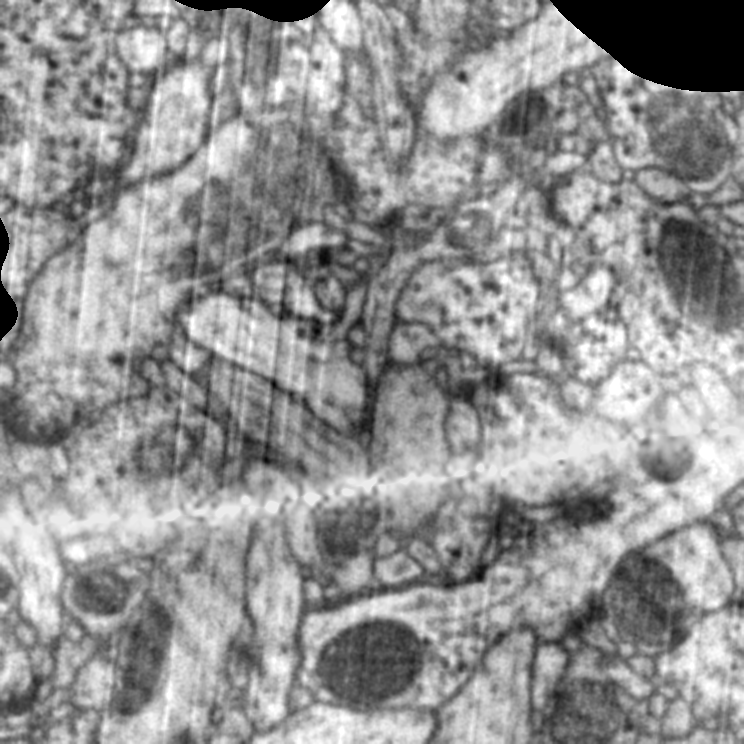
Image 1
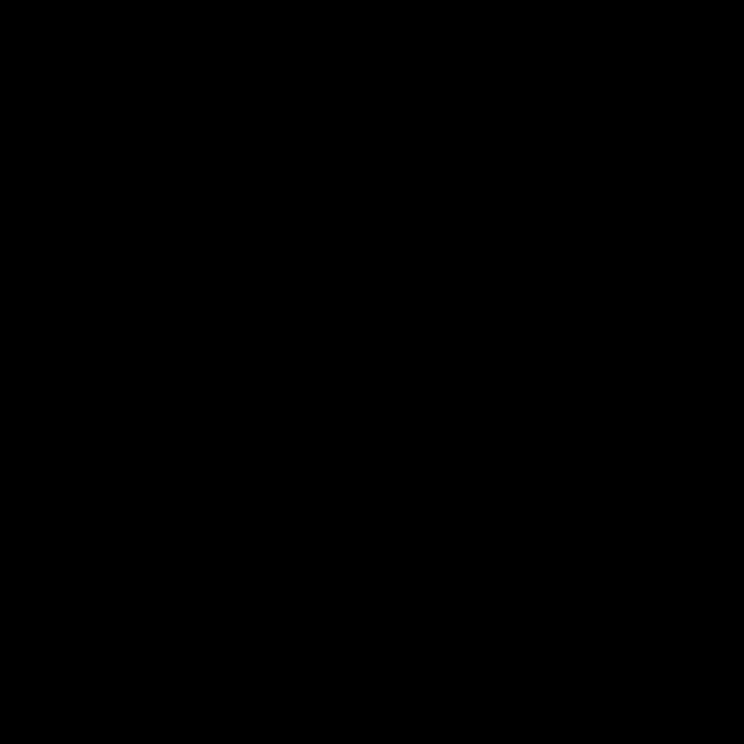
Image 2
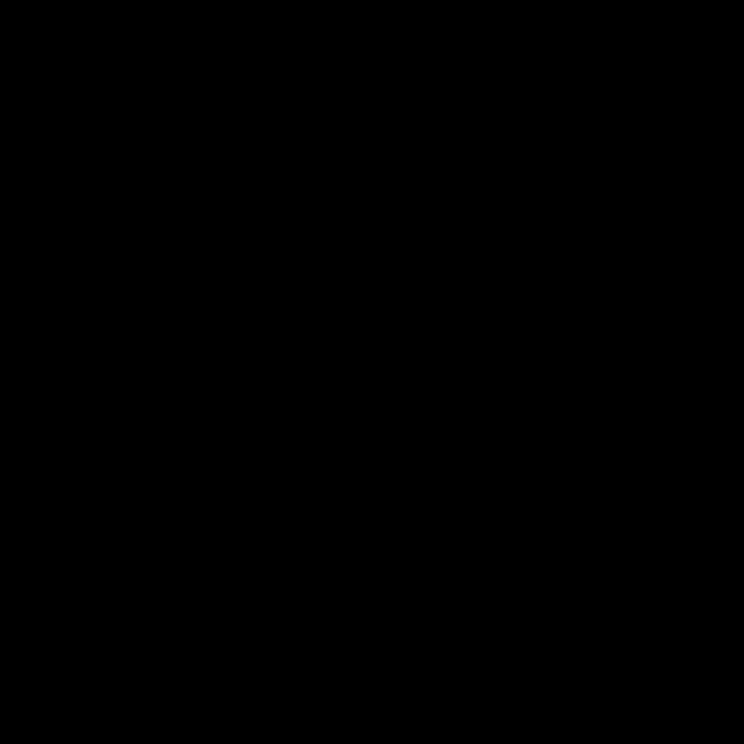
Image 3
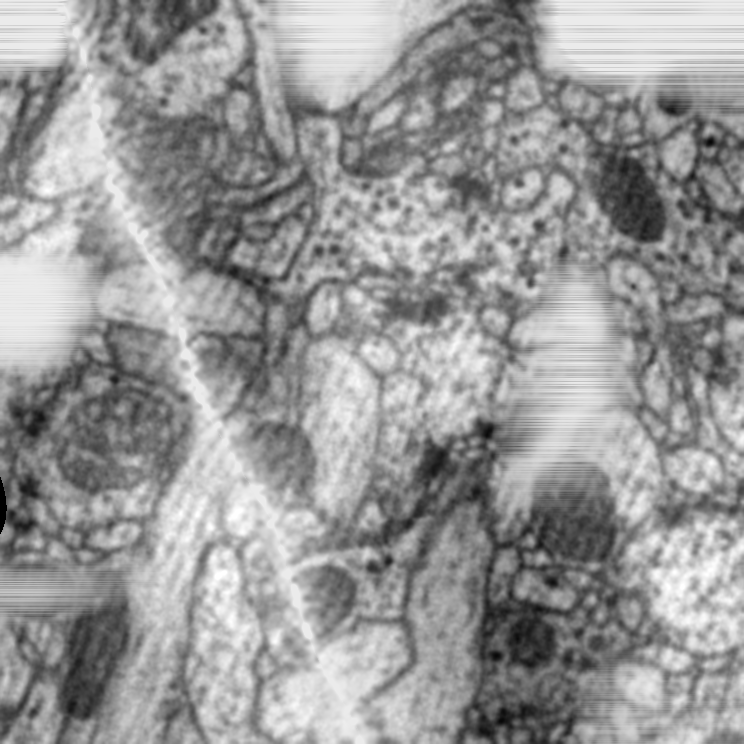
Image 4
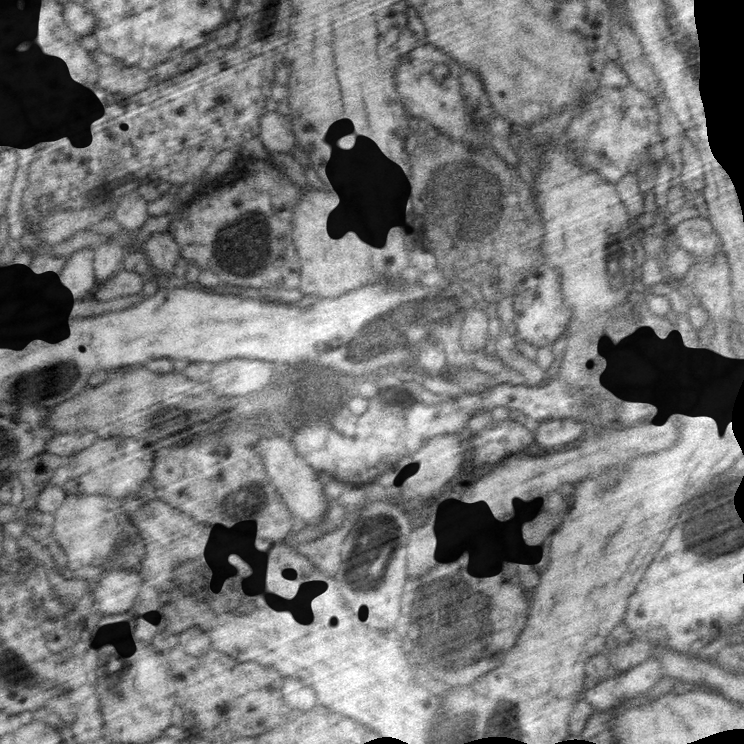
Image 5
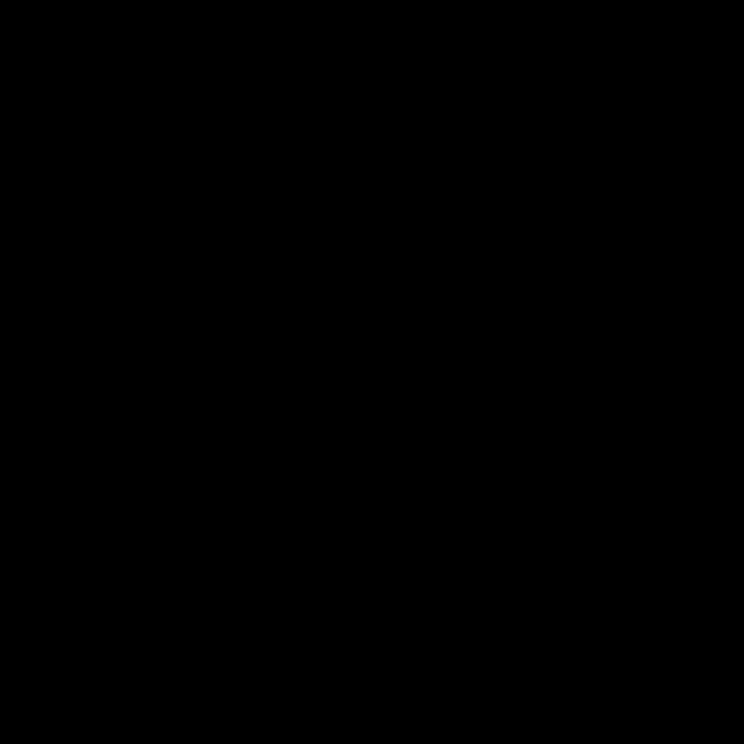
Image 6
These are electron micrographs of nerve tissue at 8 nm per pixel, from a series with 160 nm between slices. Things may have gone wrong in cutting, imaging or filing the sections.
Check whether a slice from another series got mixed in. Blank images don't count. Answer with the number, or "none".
none

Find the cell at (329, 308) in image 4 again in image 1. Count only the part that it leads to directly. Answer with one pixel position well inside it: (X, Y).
(408, 341)

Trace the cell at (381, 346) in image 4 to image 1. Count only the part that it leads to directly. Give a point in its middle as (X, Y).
(463, 430)

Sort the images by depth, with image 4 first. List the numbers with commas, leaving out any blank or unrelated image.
4, 1, 5

